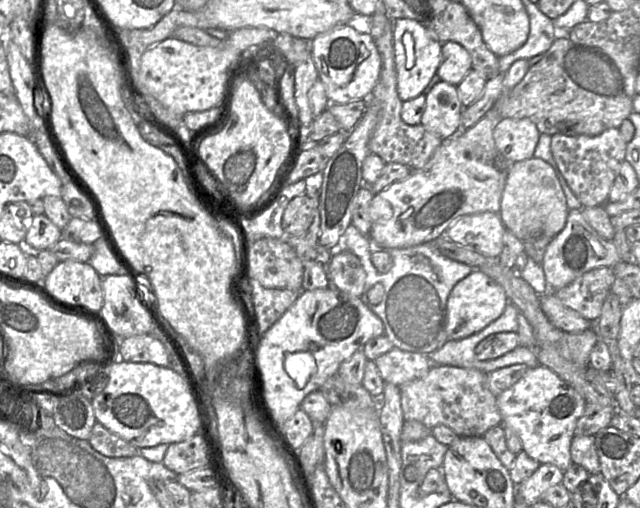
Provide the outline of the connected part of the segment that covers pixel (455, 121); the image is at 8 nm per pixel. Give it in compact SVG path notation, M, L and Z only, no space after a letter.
M439 81L426 95L425 110L420 124L442 139L453 137L462 131L463 108L457 87Z

